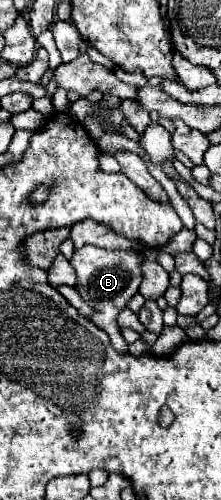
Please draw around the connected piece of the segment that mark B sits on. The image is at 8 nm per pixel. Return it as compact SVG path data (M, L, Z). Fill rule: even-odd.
M83 246L81 250L75 250L71 258L71 266L77 274L77 286L75 290L81 294L81 298L93 308L93 324L101 326L117 352L127 352L127 342L123 340L121 332L117 328L117 316L127 306L129 298L137 292L141 282L141 260L143 256L125 252L125 250L103 250L99 246Z

